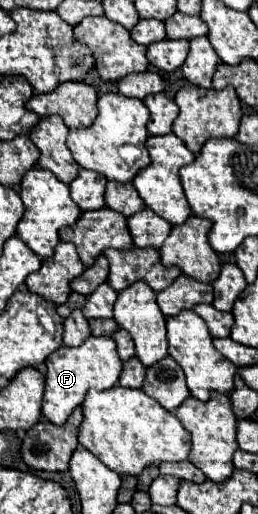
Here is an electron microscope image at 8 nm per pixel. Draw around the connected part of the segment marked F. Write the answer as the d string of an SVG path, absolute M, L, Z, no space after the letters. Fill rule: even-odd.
M88 337L80 347L62 347L54 351L46 361L46 391L42 413L54 425L64 425L70 413L84 403L90 389L112 389L122 373L122 359L118 357L112 337Z

